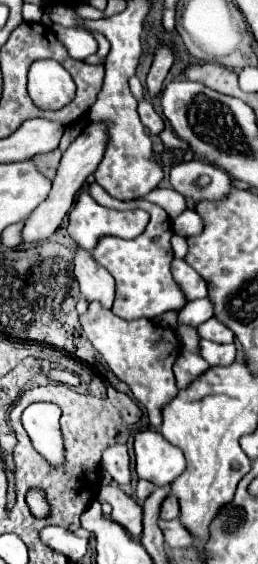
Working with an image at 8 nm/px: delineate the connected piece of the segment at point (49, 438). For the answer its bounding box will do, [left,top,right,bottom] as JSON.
[22,402,64,468]

